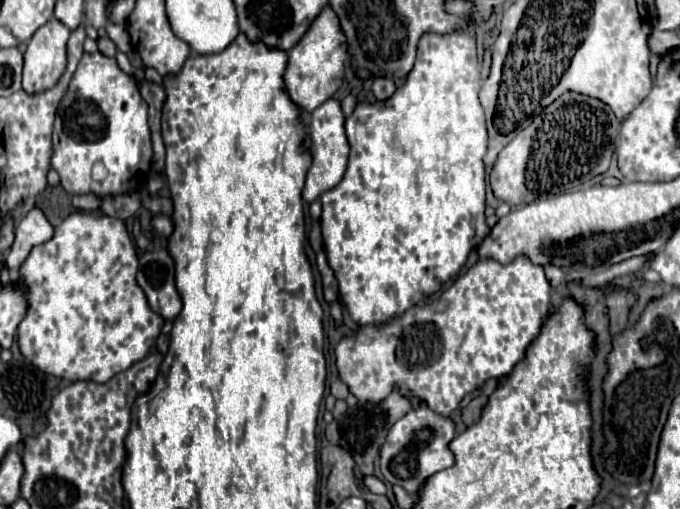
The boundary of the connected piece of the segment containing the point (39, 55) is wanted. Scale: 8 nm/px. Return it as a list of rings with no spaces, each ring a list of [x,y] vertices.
[[[53,18],[27,42],[23,64],[23,90],[27,94],[37,94],[37,90],[49,90],[57,84],[57,78],[65,72],[69,34],[71,30]]]

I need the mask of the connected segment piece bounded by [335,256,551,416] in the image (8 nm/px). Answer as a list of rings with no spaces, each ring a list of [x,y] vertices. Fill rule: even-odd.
[[[517,256],[509,264],[501,264],[493,258],[481,258],[463,276],[459,276],[449,290],[437,300],[423,302],[409,308],[405,314],[393,318],[385,326],[363,326],[357,336],[343,338],[335,348],[339,378],[349,386],[349,392],[361,402],[381,402],[393,388],[417,404],[425,400],[437,414],[449,416],[461,406],[463,398],[483,386],[489,378],[509,376],[513,366],[527,354],[527,346],[537,340],[541,326],[547,318],[551,288],[545,282],[545,272],[525,256]]]

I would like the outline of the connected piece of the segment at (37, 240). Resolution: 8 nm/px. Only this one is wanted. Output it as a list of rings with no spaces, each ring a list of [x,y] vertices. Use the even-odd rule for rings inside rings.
[[[33,208],[15,228],[15,242],[5,258],[5,266],[15,274],[19,266],[29,256],[31,248],[47,242],[53,236],[53,226],[47,222],[45,214],[39,208]]]

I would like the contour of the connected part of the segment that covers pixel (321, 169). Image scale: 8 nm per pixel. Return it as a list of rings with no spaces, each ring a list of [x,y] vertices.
[[[327,100],[319,108],[315,108],[309,116],[309,126],[307,126],[307,136],[303,140],[303,150],[311,154],[311,166],[307,172],[307,182],[303,188],[303,200],[305,202],[315,202],[323,192],[331,190],[341,182],[345,170],[347,170],[347,158],[349,158],[349,144],[343,128],[343,112],[337,100]]]

